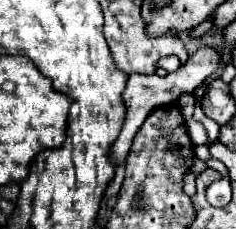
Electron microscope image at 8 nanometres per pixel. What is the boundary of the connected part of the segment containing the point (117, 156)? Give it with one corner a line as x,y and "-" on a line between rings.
189,31
182,34
182,37
186,39
186,50
190,55
188,63
182,65
178,71
174,73
168,73
166,77
158,77
156,73
154,75
130,75
128,79
128,85
122,93
122,99
124,99
124,105
126,105
126,121
124,121
124,127
116,139
116,143
112,145
112,151
110,151
110,157
120,163
126,159
128,151
130,151
130,143
138,131
138,127
142,127
142,123
146,121
146,115
150,115
150,111
154,107
162,107
162,105
170,105
174,103
182,93
194,93
196,87
200,87
200,83
204,83
206,79
210,79
216,71
218,71
218,61
220,61
220,51
216,51
214,47
201,47
200,38
191,39
189,37

